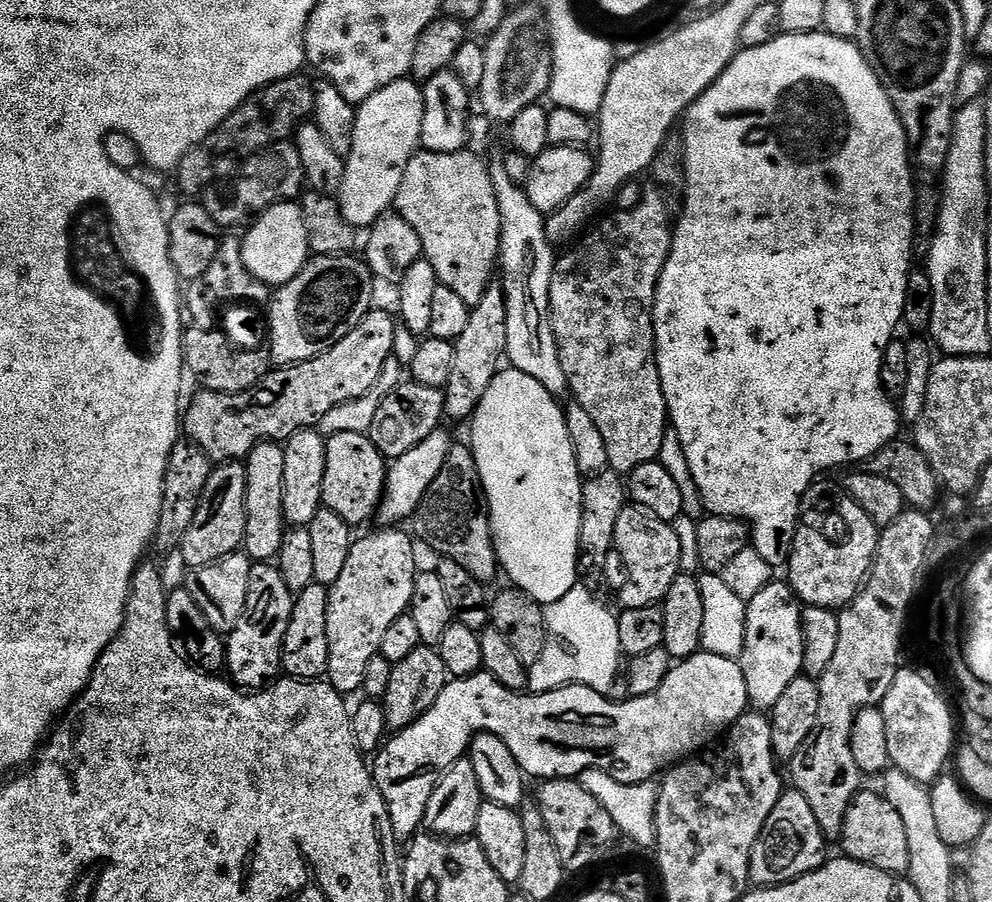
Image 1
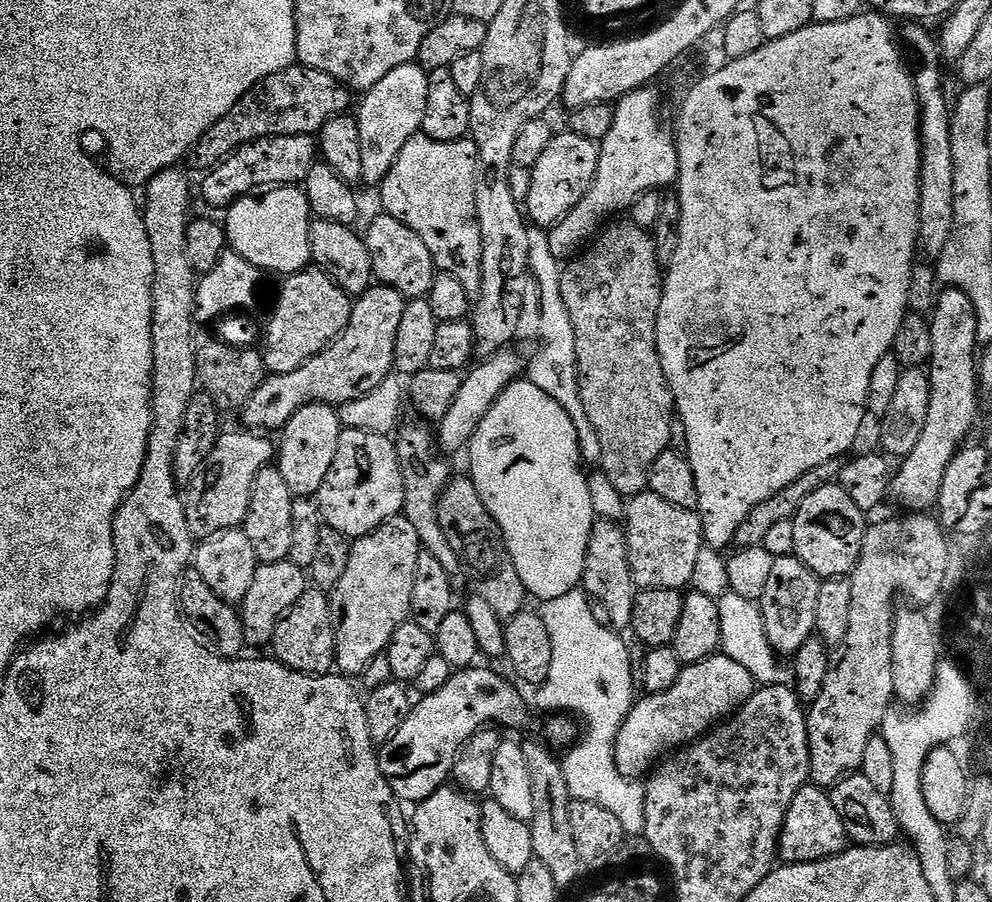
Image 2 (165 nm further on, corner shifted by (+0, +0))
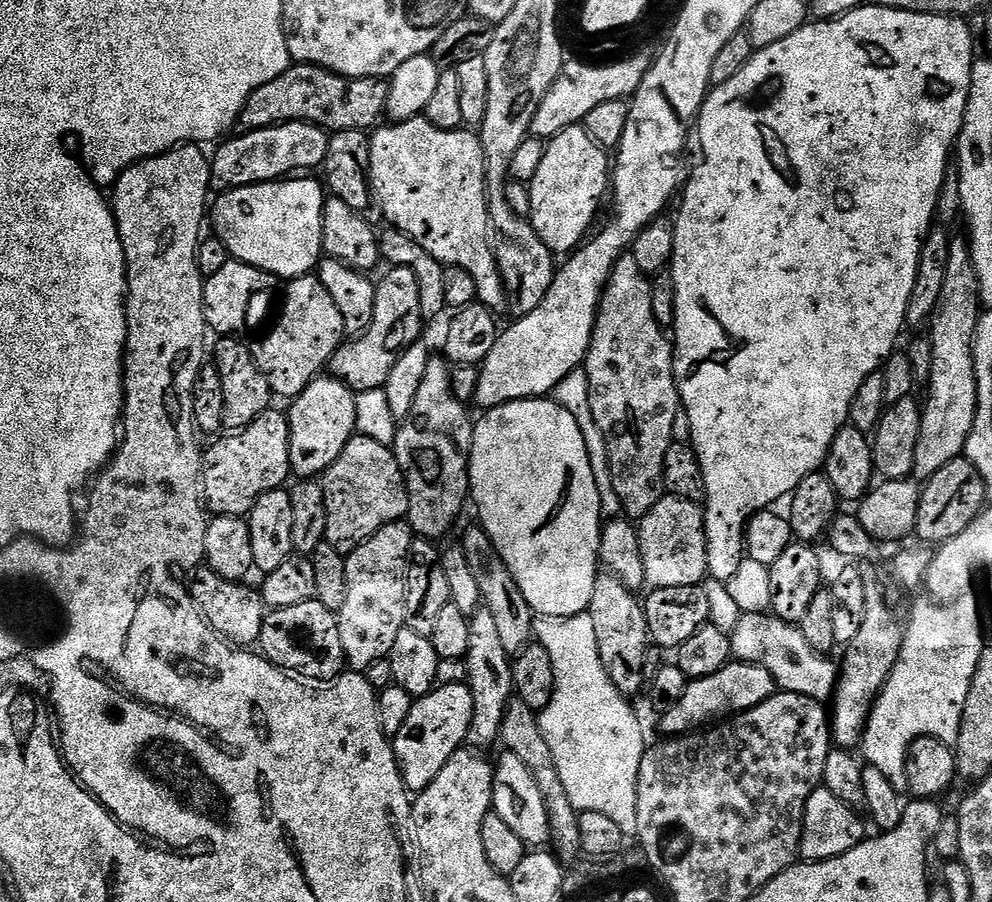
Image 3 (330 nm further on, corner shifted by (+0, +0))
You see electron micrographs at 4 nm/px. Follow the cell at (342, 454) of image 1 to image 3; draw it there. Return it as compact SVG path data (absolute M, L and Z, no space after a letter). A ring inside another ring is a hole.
M362 435L346 442L346 450L322 477L326 494L325 541L334 550L352 552L363 540L368 540L382 526L404 520L408 515L408 491L404 485L404 471L398 466L396 453L382 442Z

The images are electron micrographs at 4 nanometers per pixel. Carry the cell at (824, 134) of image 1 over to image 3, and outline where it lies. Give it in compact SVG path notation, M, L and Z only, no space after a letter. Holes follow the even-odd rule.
M861 6L853 12L848 12L837 20L822 20L809 22L802 30L794 30L790 38L782 38L782 42L774 42L774 46L766 46L753 51L750 62L730 78L730 82L722 82L715 85L709 91L708 97L700 108L698 117L698 129L700 128L700 148L704 151L704 161L696 168L696 173L687 177L682 188L684 201L680 204L680 213L674 216L674 250L672 251L672 263L670 271L674 282L674 298L676 299L676 323L674 325L674 374L682 408L690 418L691 446L698 454L698 462L702 466L702 478L706 478L706 498L703 502L704 529L706 530L706 566L708 576L714 580L727 582L734 578L738 566L742 566L744 559L762 562L771 565L778 562L778 557L793 543L792 526L787 515L779 516L776 512L760 512L771 504L776 504L780 499L791 497L796 488L811 472L819 472L823 469L824 460L828 457L830 446L834 438L848 424L850 406L854 402L854 394L858 394L858 386L870 378L870 374L881 371L885 360L897 351L896 339L900 331L906 328L906 306L910 306L910 294L914 291L914 278L918 274L918 258L924 245L924 239L928 237L933 227L932 219L936 216L936 207L940 204L940 191L944 188L944 175L950 172L950 150L955 149L956 139L960 136L962 122L966 114L966 102L970 98L970 74L974 63L972 56L972 32L968 29L967 19L959 15L937 14L934 12L904 12L901 8L878 8L875 6ZM748 528L748 552L744 552L744 531Z

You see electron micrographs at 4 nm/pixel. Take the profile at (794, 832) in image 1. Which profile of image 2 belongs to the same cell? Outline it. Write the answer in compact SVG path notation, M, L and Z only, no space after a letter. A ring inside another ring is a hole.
M809 782L798 794L794 794L794 802L790 802L790 810L786 810L786 818L780 831L779 859L784 864L813 864L819 860L829 860L849 847L846 826L842 826L842 818L838 810L834 810L831 795L825 789Z

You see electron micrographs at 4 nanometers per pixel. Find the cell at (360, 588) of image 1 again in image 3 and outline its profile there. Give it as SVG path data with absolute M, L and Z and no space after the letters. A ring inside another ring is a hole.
M395 520L347 553L346 606L342 606L338 619L344 659L351 671L367 673L374 662L386 660L390 650L394 650L398 630L406 626L408 566L413 539L411 526L404 520Z

